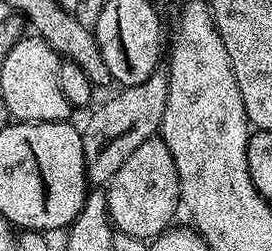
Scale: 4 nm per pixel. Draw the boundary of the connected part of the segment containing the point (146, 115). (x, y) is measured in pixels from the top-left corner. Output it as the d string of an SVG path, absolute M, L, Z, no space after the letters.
M156 70L144 82L118 90L111 100L106 100L86 120L86 128L81 129L84 146L84 166L86 179L91 185L106 186L110 179L128 162L128 154L140 146L140 142L155 139L162 126L164 106L168 100L169 75Z

